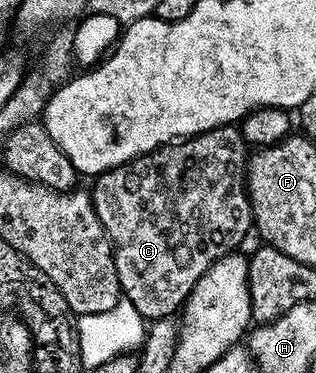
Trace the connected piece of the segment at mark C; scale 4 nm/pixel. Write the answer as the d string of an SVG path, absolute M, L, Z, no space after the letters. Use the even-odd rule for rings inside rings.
M220 126L197 138L186 138L173 145L163 146L152 154L144 154L134 162L126 166L120 166L109 174L101 174L95 179L96 190L94 189L94 201L96 211L102 220L102 224L108 230L108 236L112 240L116 252L116 267L118 268L118 280L123 297L138 308L138 312L146 320L159 320L171 318L183 311L188 298L194 292L198 280L206 276L206 272L216 261L231 254L244 242L248 233L253 233L254 219L252 217L252 195L248 190L248 164L250 161L250 145L236 126Z

